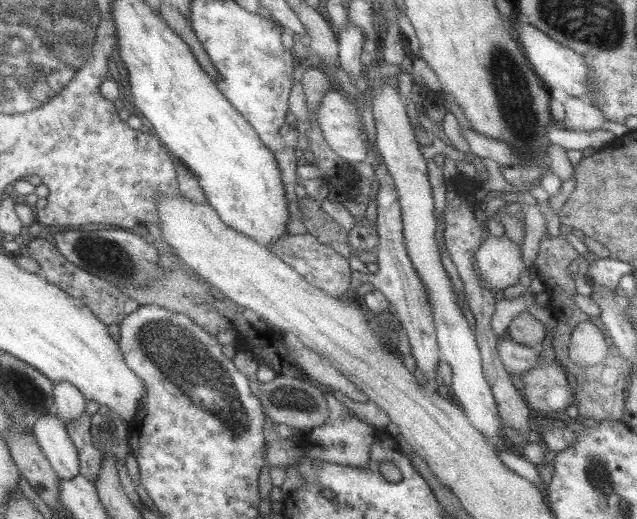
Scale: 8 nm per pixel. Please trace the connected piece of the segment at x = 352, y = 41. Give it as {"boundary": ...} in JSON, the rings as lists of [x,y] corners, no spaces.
{"boundary":[[[346,21],[340,29],[335,29],[338,44],[339,66],[347,74],[350,82],[354,84],[358,75],[364,76],[360,64],[360,50],[365,42],[363,30]]]}

